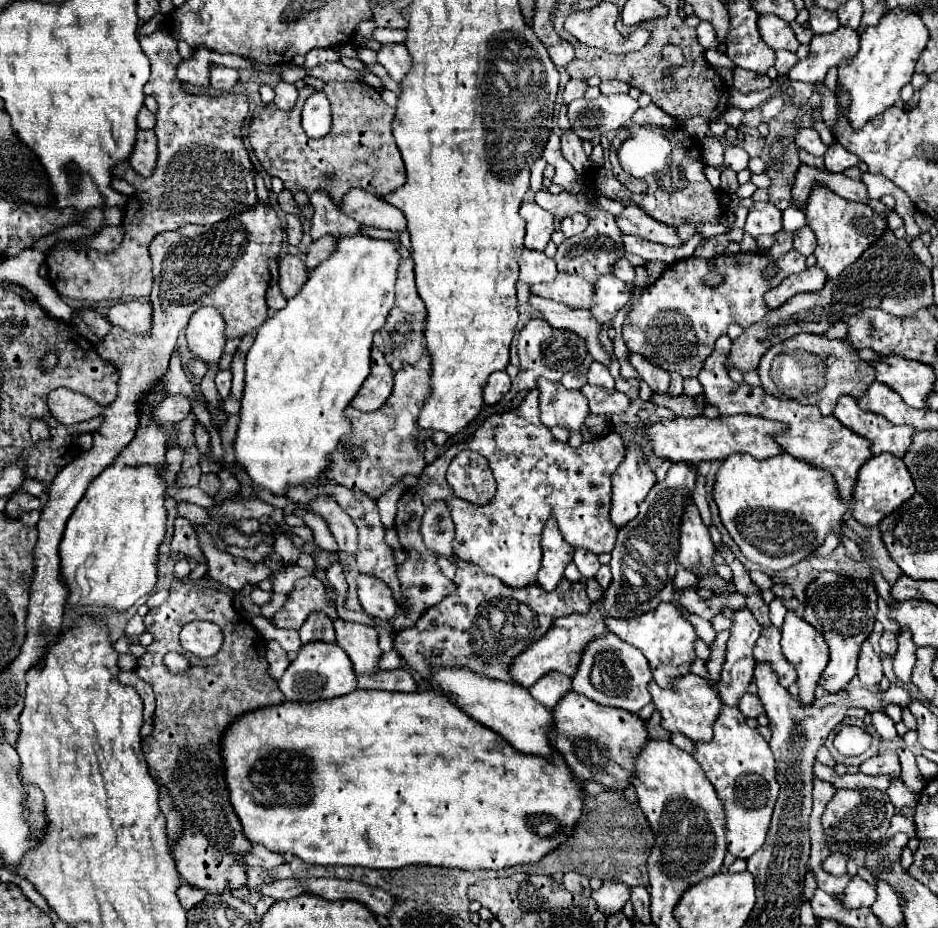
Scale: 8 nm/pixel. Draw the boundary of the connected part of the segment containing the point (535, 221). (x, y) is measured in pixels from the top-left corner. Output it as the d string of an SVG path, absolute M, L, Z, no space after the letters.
M535 202L533 204L523 204L519 214L527 222L527 234L525 234L525 248L543 252L547 242L551 240L553 234L553 216L539 208Z

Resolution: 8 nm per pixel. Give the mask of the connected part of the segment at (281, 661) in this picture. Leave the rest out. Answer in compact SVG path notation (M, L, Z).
M271 640L267 644L267 660L269 660L269 672L275 680L279 680L283 676L283 672L287 670L289 666L289 660L287 660L287 652L279 646L279 642Z

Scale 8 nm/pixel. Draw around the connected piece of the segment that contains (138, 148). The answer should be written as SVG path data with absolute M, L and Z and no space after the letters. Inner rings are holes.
M139 130L137 132L137 144L133 148L133 154L129 158L131 168L143 176L149 178L157 166L157 140L153 130Z

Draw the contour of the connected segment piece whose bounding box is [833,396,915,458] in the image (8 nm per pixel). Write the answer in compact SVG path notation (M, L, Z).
M841 396L833 414L841 424L851 428L859 436L865 436L871 442L873 454L889 452L893 456L903 458L915 434L915 430L909 426L897 426L885 420L885 416L865 412L853 396Z

